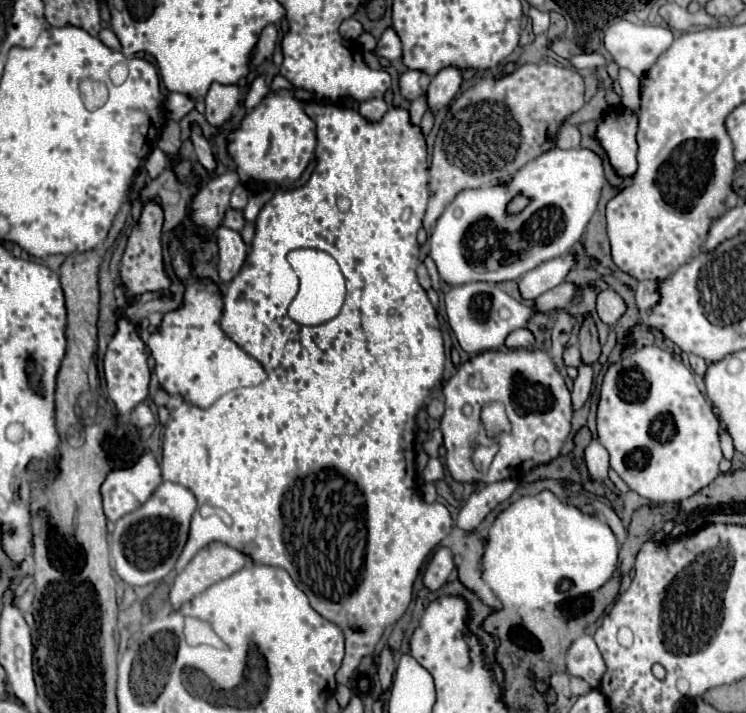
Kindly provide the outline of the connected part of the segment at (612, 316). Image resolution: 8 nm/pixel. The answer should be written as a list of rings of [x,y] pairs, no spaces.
[[[612,289],[600,291],[600,293],[598,293],[598,299],[596,299],[596,311],[598,311],[598,317],[600,317],[608,327],[612,327],[612,325],[616,325],[618,319],[626,313],[626,303],[624,303],[624,299],[622,299],[616,291],[612,291]]]

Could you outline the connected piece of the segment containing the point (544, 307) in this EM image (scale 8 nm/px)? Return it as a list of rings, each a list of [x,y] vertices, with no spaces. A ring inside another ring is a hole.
[[[562,283],[556,289],[540,295],[536,299],[536,309],[542,311],[542,313],[546,313],[546,311],[552,311],[556,307],[566,307],[578,291],[580,291],[578,285],[574,285],[574,283]]]

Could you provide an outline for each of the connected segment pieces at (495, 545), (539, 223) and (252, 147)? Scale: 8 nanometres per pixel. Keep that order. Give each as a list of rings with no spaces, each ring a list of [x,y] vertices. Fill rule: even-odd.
[[[550,491],[520,497],[502,511],[488,537],[482,577],[504,607],[540,609],[570,597],[598,591],[618,571],[618,541],[598,515],[580,511]]]
[[[550,149],[542,153],[528,165],[524,165],[508,183],[480,187],[480,189],[464,189],[440,215],[436,227],[430,235],[430,257],[434,259],[440,279],[448,285],[464,285],[470,281],[486,281],[486,283],[502,283],[520,279],[524,273],[534,269],[536,265],[560,257],[580,241],[584,227],[596,211],[600,191],[604,187],[604,169],[602,159],[588,149]],[[524,195],[530,203],[522,213],[508,213],[508,203],[516,197]]]
[[[290,91],[268,93],[266,99],[242,121],[240,129],[230,135],[228,151],[238,163],[238,175],[242,181],[258,179],[258,181],[274,181],[280,183],[284,179],[300,179],[306,171],[308,163],[314,157],[316,133],[314,121],[304,113],[302,103]],[[272,143],[272,153],[268,147]]]

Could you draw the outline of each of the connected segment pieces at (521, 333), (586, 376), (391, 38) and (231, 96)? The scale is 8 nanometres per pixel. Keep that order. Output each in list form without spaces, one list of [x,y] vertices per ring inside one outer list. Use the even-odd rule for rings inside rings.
[[[516,329],[506,337],[506,347],[508,349],[518,349],[518,347],[530,347],[534,343],[534,337],[526,329]]]
[[[580,365],[578,377],[576,377],[574,389],[572,389],[572,409],[574,411],[578,411],[586,403],[586,399],[590,397],[590,387],[592,387],[592,367]]]
[[[386,29],[378,41],[378,47],[376,47],[376,55],[380,57],[386,57],[388,61],[396,61],[402,57],[402,45],[400,45],[400,39],[398,35],[394,33],[394,29]]]
[[[220,83],[212,85],[206,97],[206,113],[204,113],[212,127],[218,129],[232,117],[232,111],[238,105],[238,93],[240,93],[238,85],[220,85]]]

